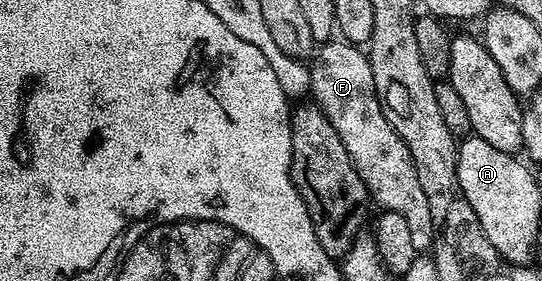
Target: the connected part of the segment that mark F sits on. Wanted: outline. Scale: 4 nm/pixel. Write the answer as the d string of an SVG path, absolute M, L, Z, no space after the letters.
M331 38L318 45L309 69L310 95L325 118L333 122L333 130L337 130L345 150L349 150L349 158L357 174L367 184L370 199L374 203L376 200L383 212L401 214L401 218L405 218L409 225L416 253L426 253L435 242L433 213L421 190L417 166L413 166L413 158L405 142L401 142L397 130L389 126L383 107L379 105L368 53L358 44L351 44L342 38Z

